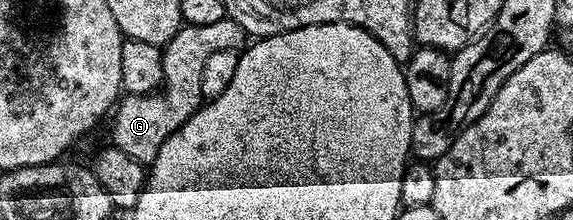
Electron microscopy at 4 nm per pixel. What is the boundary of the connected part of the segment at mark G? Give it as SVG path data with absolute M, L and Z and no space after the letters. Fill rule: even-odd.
M229 17L220 19L220 23L208 23L207 25L183 24L182 28L178 30L178 34L162 49L162 83L160 88L153 93L145 93L139 97L123 96L113 110L114 137L112 137L112 144L120 151L124 151L124 155L132 155L132 159L136 159L142 165L147 167L153 165L164 139L177 133L178 128L198 110L199 105L203 104L204 98L200 91L200 71L204 71L204 62L216 51L241 50L247 41L247 33Z

